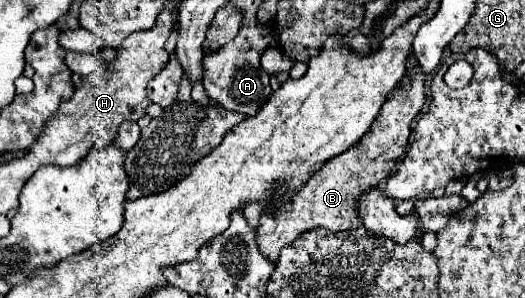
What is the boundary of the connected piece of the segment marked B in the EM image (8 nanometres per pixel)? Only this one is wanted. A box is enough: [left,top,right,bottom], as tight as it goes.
[256,55,426,263]

